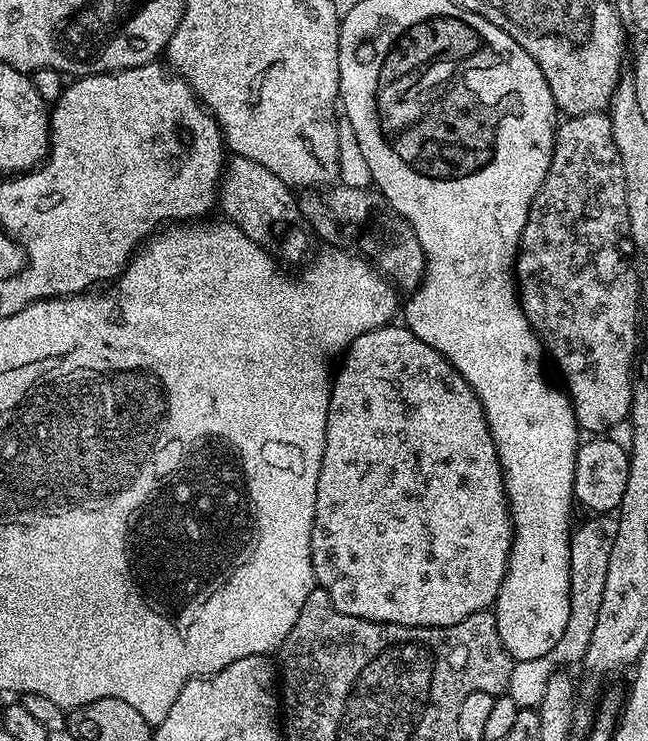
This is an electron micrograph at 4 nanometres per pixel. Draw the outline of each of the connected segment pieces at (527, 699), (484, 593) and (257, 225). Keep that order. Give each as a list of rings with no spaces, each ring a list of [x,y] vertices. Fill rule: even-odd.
[[[600,514],[588,518],[581,528],[572,533],[570,542],[570,622],[566,622],[566,630],[562,630],[562,638],[542,658],[517,660],[510,670],[510,682],[506,695],[514,698],[517,706],[536,708],[542,702],[542,694],[546,694],[546,682],[558,670],[558,666],[579,665],[586,654],[586,646],[590,646],[590,638],[594,634],[594,626],[598,622],[598,610],[602,607],[602,594],[606,587],[606,566],[608,551],[612,545],[611,533],[616,530],[616,520],[611,515]]]
[[[406,326],[375,328],[349,344],[343,357],[344,369],[335,373],[330,384],[328,417],[326,418],[326,446],[322,466],[318,470],[318,490],[314,506],[314,522],[310,550],[312,569],[319,587],[330,594],[330,602],[342,614],[373,620],[379,624],[401,624],[415,628],[441,628],[454,626],[470,614],[487,612],[496,603],[496,595],[508,573],[508,556],[512,552],[514,529],[508,511],[508,496],[504,492],[504,471],[476,392],[462,378],[458,370],[438,350],[426,346]]]
[[[232,156],[225,163],[220,177],[218,208],[225,212],[221,213],[228,223],[238,226],[238,230],[242,230],[246,238],[250,238],[261,248],[274,250],[274,255],[281,265],[303,265],[309,259],[308,251],[312,248],[313,237],[302,213],[299,212],[297,193],[289,188],[286,182],[282,182],[278,174],[270,174],[266,166],[250,162],[250,158]]]

